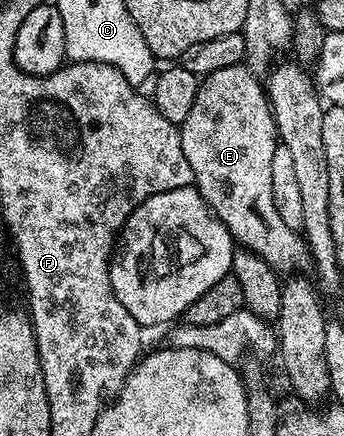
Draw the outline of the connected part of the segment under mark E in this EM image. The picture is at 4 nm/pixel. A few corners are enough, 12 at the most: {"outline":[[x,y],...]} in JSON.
{"outline":[[243,63],[201,79],[178,127],[194,187],[278,274],[309,267],[282,222],[278,137]]}

